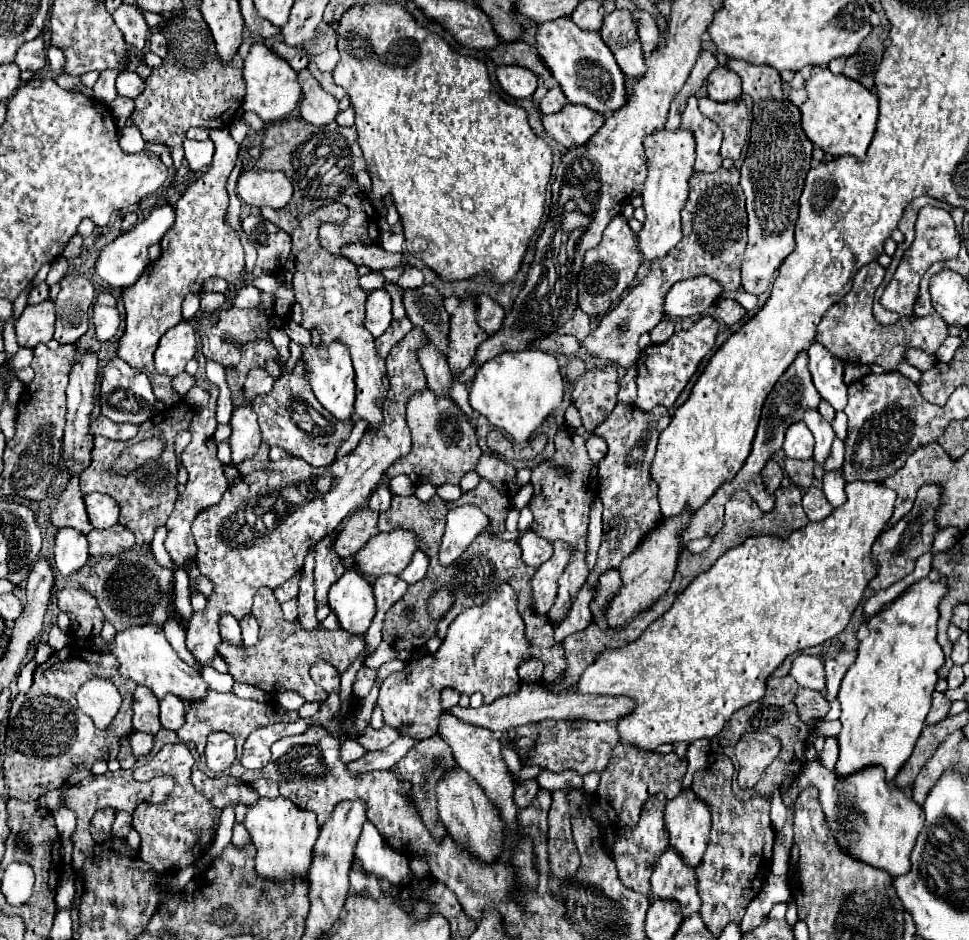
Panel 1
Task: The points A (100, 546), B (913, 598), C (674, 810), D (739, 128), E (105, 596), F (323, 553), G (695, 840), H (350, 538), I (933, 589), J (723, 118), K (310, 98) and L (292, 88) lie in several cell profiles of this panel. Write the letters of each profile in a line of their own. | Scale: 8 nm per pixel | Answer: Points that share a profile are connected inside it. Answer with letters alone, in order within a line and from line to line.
A
B I
C G
D J
E
F
H
K
L

